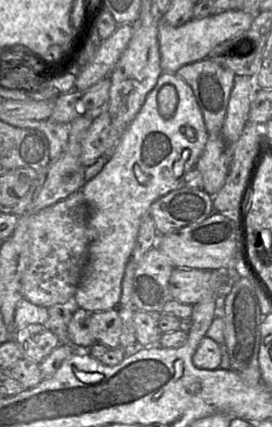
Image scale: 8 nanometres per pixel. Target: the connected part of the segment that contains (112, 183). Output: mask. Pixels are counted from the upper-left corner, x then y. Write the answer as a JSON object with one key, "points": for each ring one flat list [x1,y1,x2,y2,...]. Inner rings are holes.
{"points":[[176,72,162,73,154,88,147,94,141,109,124,132,102,170,82,186,82,192,89,207,87,223,89,246,87,262,74,294,80,308,90,312,117,308,121,299,126,265,134,250,144,216,149,213,152,204,160,197,184,187,184,176,195,168,208,140,208,135,201,109,192,88],[167,84,172,85,178,95,176,111,170,118,161,116,157,101,160,89],[185,149,190,151,188,157,183,155]]}

